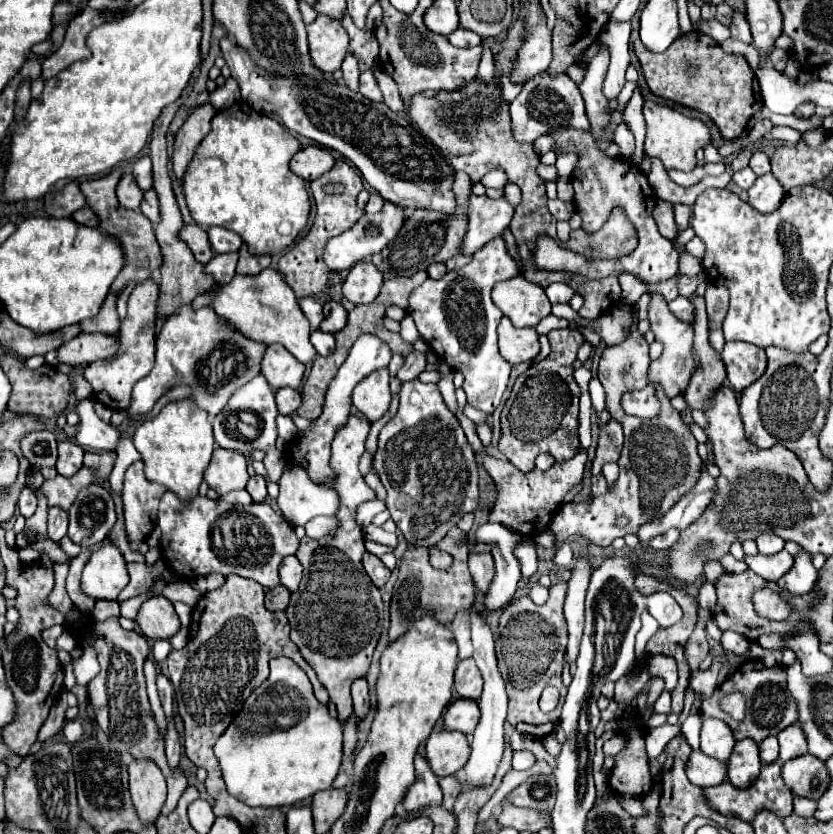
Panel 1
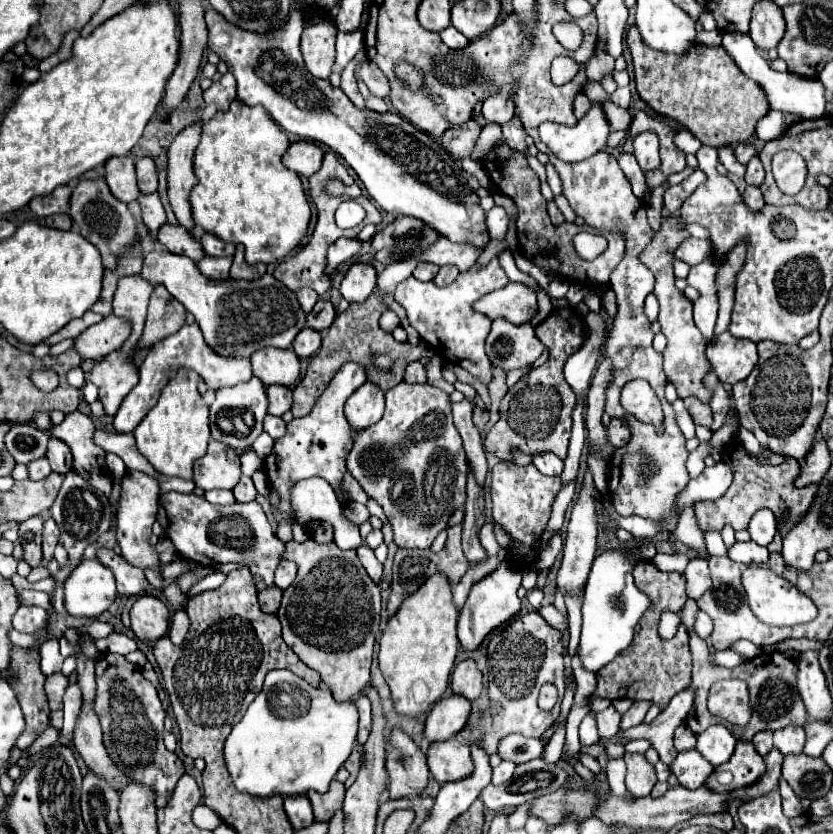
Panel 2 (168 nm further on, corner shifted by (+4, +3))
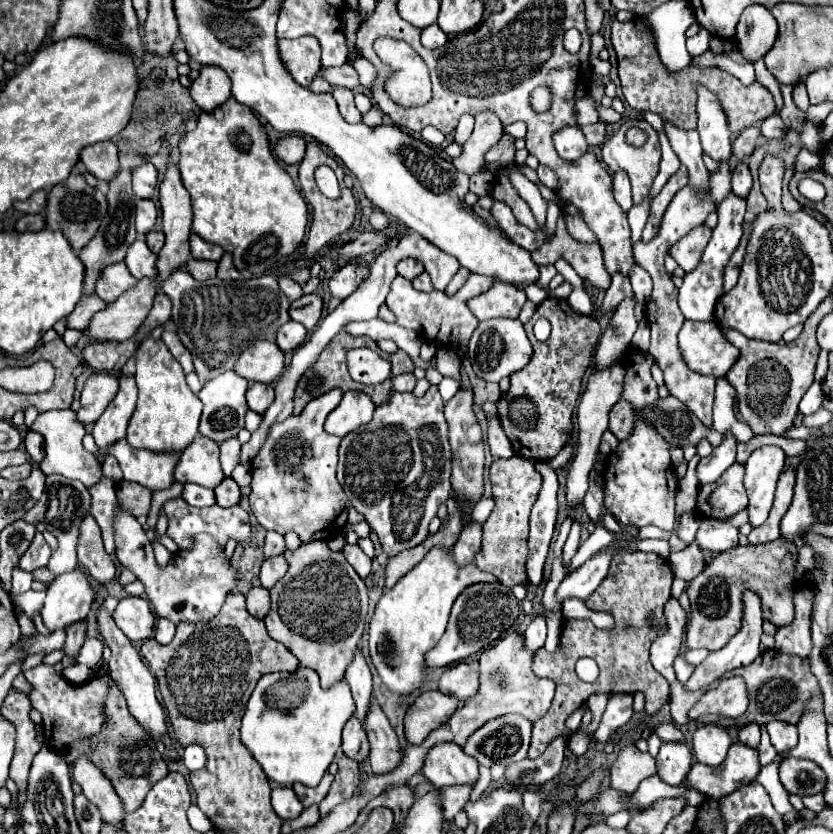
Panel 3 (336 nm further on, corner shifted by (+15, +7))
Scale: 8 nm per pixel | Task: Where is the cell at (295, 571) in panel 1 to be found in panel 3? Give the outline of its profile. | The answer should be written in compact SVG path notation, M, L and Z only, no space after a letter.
M276 555L276 557L268 557L264 563L262 563L262 569L260 569L260 581L262 581L262 587L270 589L278 583L278 579L284 577L284 573L288 571L288 563L282 555Z

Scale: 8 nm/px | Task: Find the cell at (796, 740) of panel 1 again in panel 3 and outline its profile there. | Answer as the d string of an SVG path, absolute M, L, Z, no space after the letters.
M772 721L772 723L766 725L766 729L768 729L770 741L772 741L772 745L776 747L778 753L784 753L784 751L790 751L790 749L796 747L798 733L796 733L796 727L792 723Z

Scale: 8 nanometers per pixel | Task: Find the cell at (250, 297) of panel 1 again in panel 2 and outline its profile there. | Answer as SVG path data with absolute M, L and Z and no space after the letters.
M153 249L143 259L141 275L153 285L163 285L177 301L181 301L185 309L195 317L205 343L223 357L251 357L251 353L263 347L287 349L291 347L295 335L305 327L305 313L301 311L295 293L283 287L283 283L279 283L269 273L253 281L213 281L203 277L191 259Z

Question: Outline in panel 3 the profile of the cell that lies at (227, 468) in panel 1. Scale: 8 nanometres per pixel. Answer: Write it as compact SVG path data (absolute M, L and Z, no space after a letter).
M198 435L192 445L188 445L180 455L174 469L174 479L182 485L196 483L214 489L224 479L220 465L220 447L212 439Z

